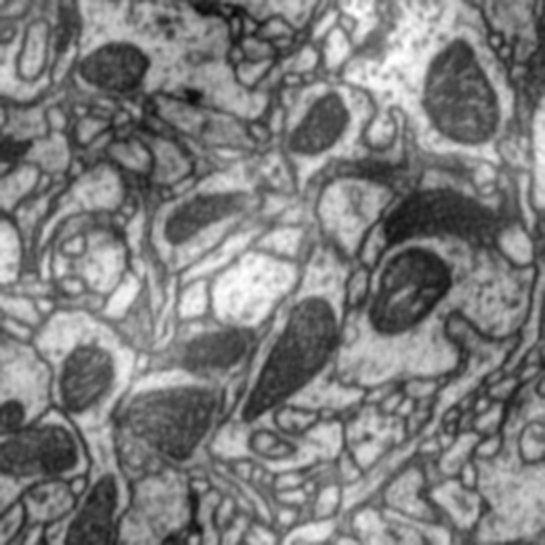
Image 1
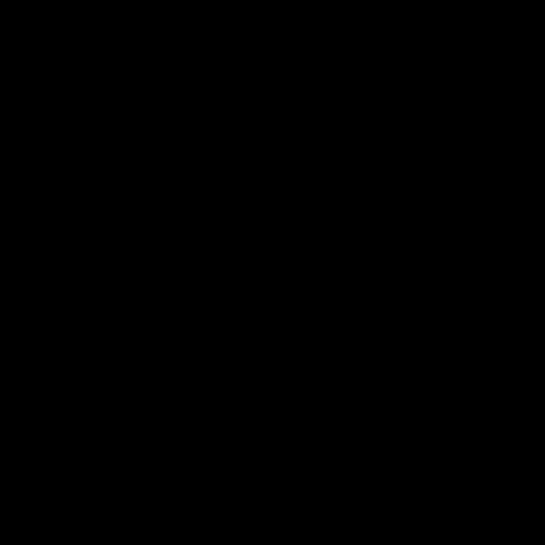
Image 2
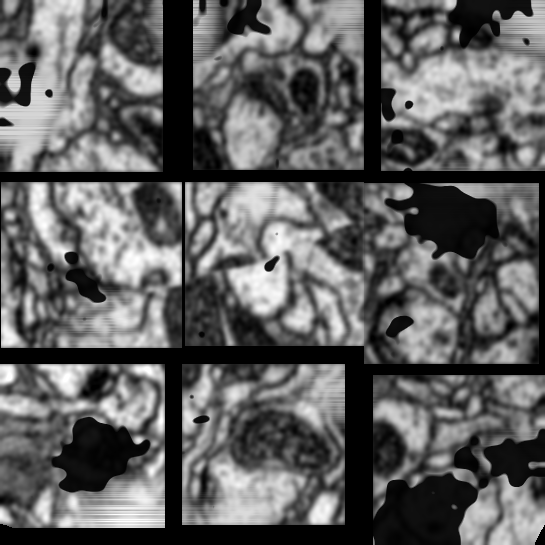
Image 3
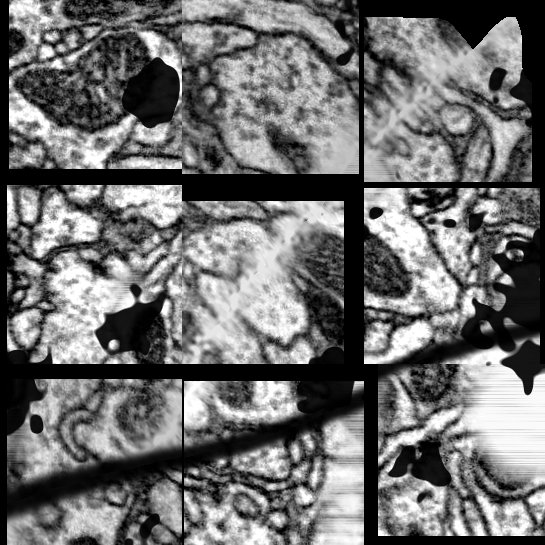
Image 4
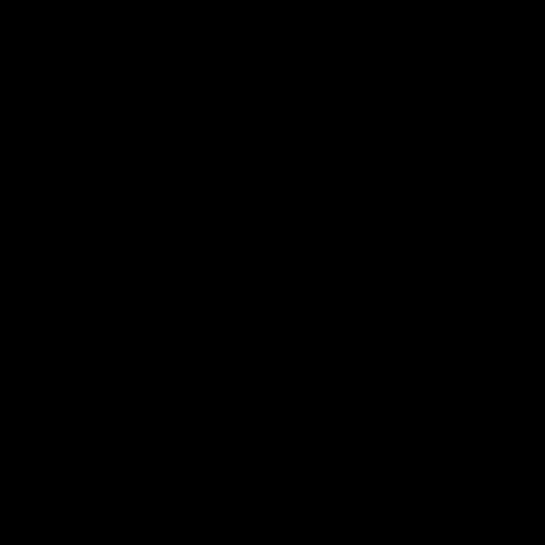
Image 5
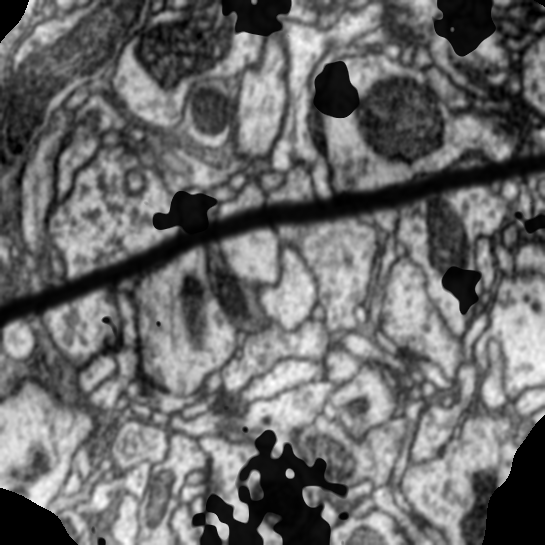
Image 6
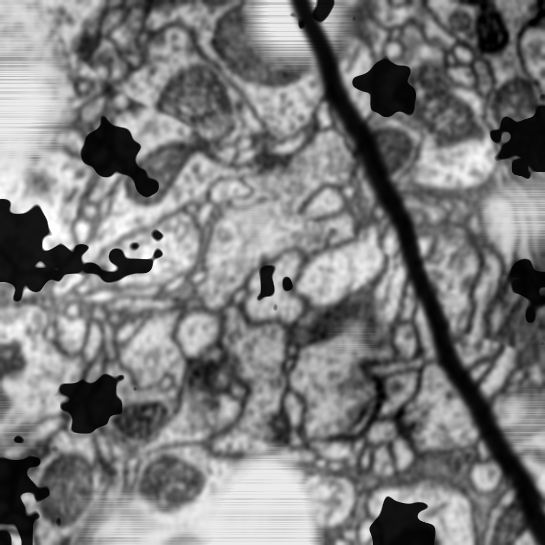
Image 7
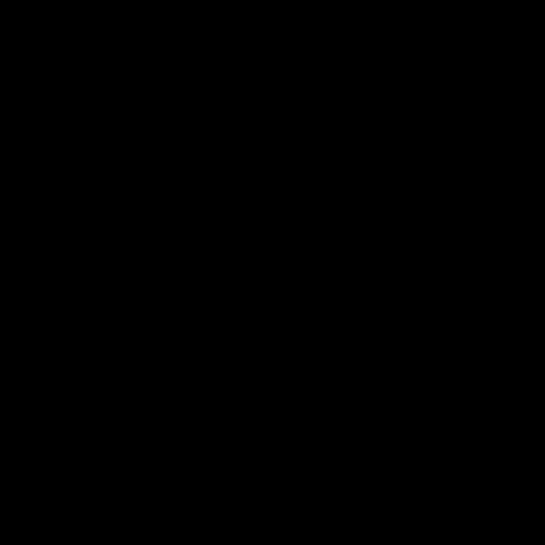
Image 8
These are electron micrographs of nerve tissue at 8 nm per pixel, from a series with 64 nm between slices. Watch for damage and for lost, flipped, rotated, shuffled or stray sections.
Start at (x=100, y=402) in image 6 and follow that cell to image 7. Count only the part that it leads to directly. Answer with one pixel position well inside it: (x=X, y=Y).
(x=384, y=464)

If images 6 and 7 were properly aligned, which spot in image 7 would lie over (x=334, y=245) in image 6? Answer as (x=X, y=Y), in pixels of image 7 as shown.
(x=249, y=236)

